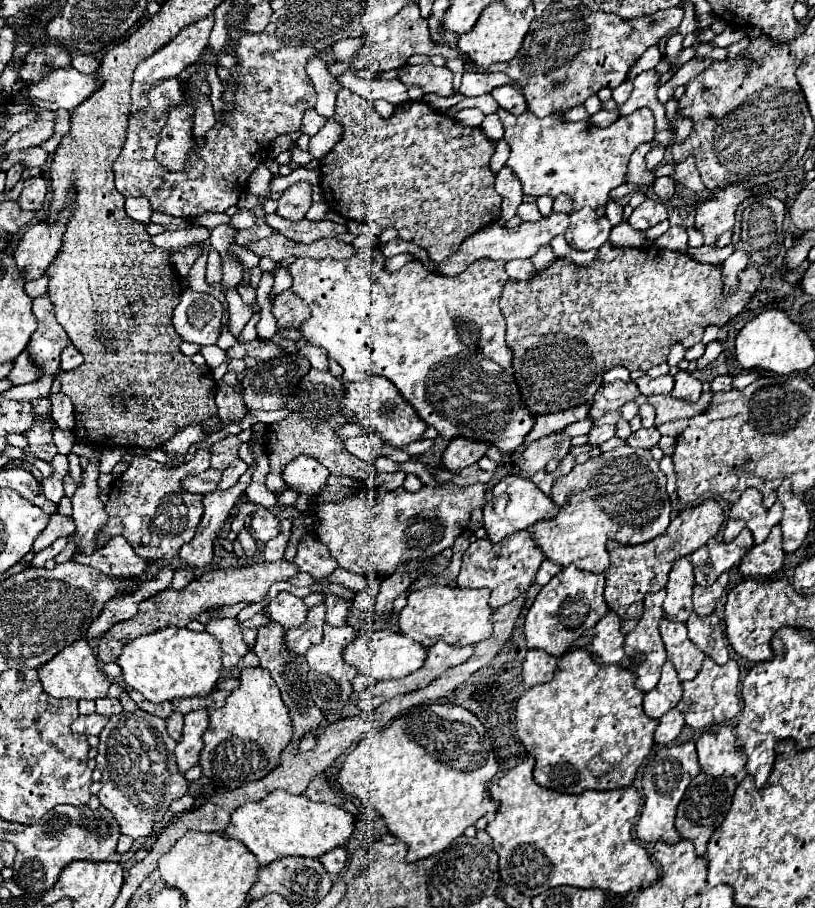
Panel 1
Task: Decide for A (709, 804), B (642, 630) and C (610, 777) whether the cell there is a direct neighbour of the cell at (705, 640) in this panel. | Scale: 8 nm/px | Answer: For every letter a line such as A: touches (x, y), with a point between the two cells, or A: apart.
A: apart
B: apart
C: apart

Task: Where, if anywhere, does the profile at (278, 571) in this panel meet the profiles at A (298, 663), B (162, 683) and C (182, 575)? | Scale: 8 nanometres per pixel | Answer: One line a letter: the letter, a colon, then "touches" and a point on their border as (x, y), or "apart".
A: apart
B: touches (147, 634)
C: touches (184, 587)

